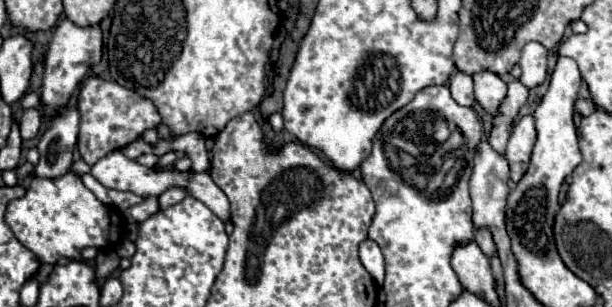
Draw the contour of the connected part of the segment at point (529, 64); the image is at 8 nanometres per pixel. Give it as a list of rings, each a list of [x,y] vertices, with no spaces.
[[[531,41],[523,47],[523,53],[521,53],[521,61],[519,61],[521,69],[523,69],[523,75],[521,75],[521,83],[531,89],[531,87],[537,87],[539,83],[545,81],[547,77],[547,49],[537,43],[537,41]]]

